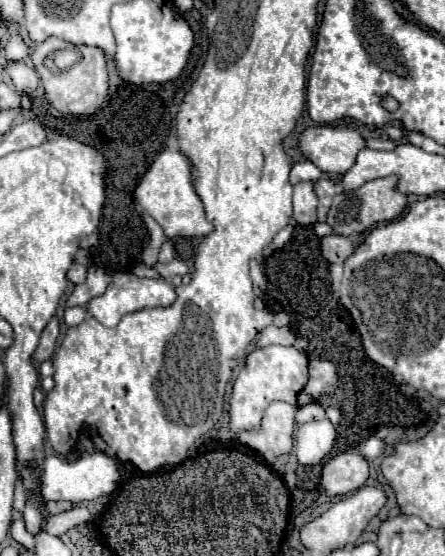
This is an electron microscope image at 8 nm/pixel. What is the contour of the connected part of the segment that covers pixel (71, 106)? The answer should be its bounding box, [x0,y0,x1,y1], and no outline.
[31,38,107,116]

